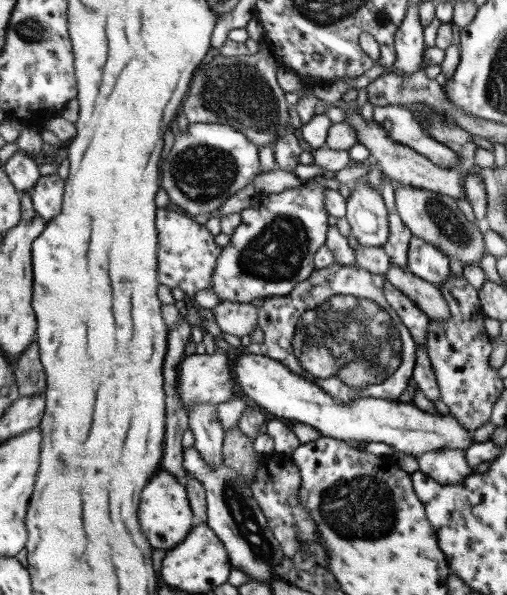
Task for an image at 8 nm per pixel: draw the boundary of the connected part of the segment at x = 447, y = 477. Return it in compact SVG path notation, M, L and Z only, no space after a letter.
M435 449L421 453L416 459L417 470L440 485L460 483L469 473L475 473L460 449Z

